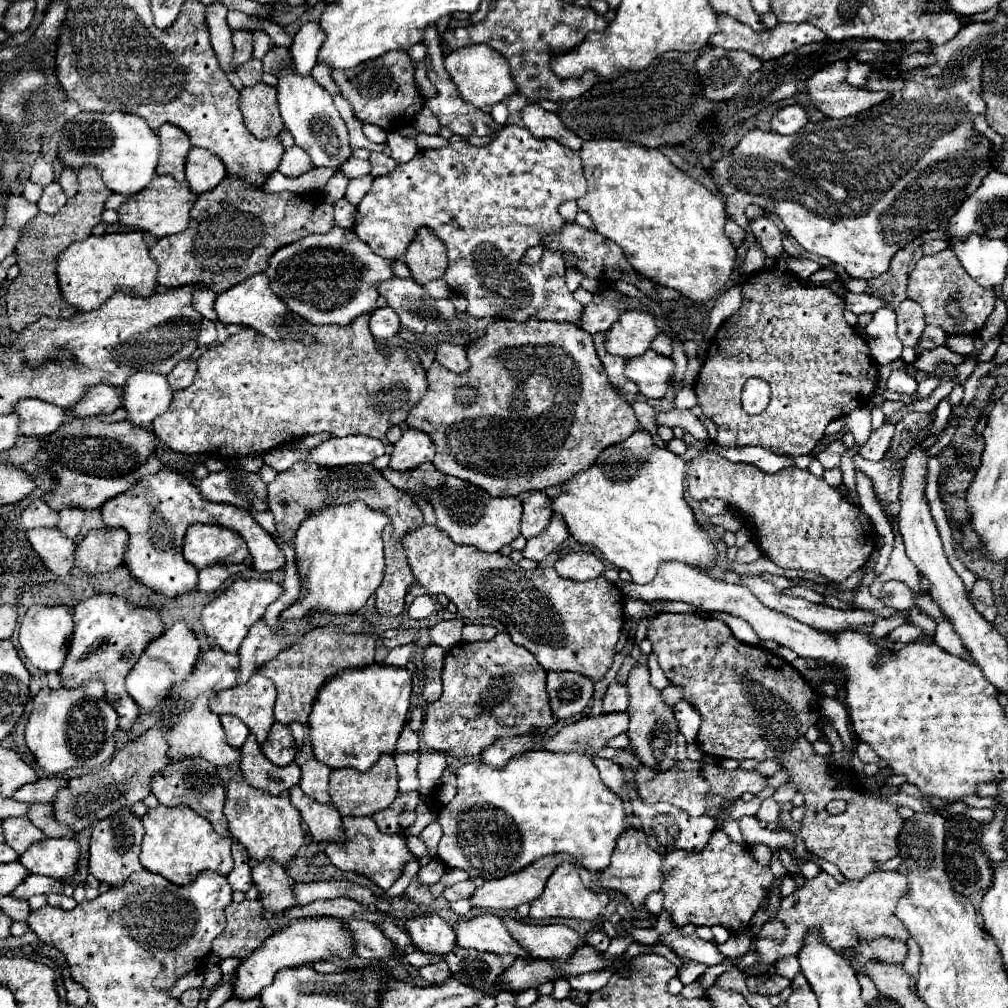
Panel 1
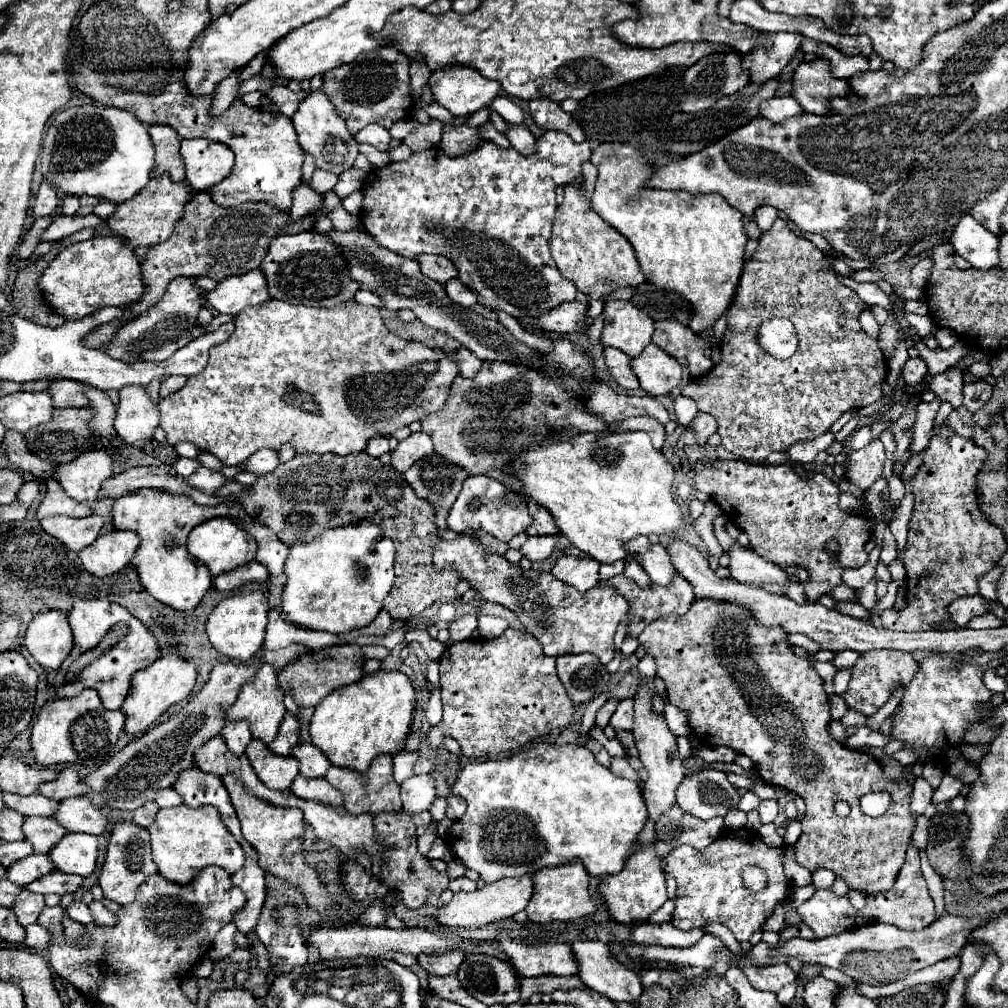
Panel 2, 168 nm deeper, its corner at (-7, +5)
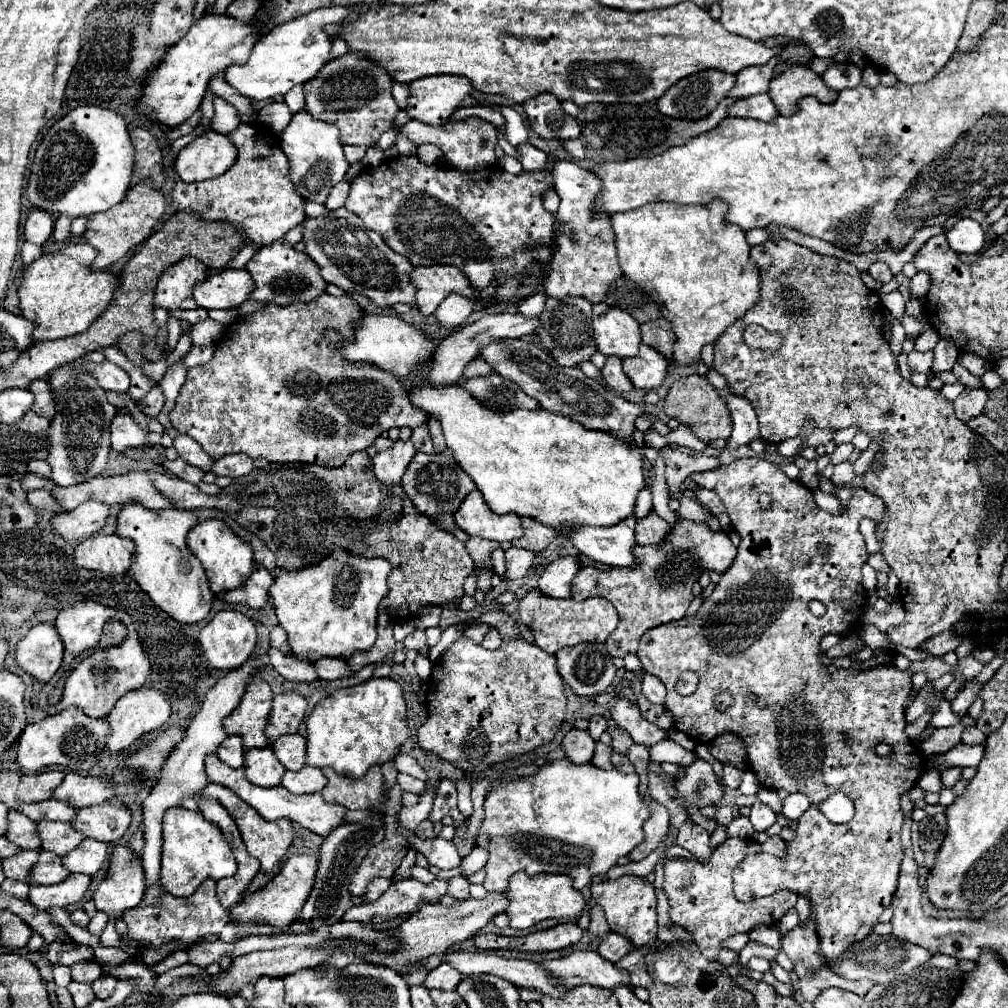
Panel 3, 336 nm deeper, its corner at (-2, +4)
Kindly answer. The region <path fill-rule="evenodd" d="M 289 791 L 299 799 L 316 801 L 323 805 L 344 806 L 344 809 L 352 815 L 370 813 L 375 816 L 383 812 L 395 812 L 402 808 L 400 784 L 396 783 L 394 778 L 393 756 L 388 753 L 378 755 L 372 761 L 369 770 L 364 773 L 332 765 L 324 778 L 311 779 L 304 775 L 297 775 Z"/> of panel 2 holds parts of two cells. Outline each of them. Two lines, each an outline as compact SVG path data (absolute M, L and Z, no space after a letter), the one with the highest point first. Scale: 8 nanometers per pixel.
M391 754L378 755L372 761L369 770L364 771L364 773L359 773L359 771L351 768L332 765L324 779L340 791L344 799L344 809L347 809L347 812L352 813L352 815L370 813L370 815L375 816L383 812L395 812L402 808L400 784L396 783L394 778L394 761Z
M297 775L289 791L299 799L316 801L323 805L343 806L344 803L340 791L332 787L324 778L311 779L304 775Z

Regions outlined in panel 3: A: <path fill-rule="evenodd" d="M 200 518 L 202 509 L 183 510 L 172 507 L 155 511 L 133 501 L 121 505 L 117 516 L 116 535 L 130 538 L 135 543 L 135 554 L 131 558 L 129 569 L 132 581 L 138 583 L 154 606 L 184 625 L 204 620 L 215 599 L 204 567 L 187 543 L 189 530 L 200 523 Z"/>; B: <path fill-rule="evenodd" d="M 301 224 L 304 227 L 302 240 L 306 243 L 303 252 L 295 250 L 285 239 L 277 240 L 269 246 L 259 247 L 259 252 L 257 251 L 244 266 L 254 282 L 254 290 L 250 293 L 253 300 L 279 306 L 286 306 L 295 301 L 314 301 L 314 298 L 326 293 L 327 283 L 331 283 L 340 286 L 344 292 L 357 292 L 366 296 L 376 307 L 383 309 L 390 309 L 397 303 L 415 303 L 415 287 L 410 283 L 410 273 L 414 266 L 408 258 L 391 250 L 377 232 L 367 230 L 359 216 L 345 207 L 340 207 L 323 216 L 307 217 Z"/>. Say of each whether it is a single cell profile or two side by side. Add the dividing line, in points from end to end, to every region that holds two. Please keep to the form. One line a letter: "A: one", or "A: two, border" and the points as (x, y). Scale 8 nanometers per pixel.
A: one
B: two, border (303, 252), (317, 266), (321, 277), (326, 283)

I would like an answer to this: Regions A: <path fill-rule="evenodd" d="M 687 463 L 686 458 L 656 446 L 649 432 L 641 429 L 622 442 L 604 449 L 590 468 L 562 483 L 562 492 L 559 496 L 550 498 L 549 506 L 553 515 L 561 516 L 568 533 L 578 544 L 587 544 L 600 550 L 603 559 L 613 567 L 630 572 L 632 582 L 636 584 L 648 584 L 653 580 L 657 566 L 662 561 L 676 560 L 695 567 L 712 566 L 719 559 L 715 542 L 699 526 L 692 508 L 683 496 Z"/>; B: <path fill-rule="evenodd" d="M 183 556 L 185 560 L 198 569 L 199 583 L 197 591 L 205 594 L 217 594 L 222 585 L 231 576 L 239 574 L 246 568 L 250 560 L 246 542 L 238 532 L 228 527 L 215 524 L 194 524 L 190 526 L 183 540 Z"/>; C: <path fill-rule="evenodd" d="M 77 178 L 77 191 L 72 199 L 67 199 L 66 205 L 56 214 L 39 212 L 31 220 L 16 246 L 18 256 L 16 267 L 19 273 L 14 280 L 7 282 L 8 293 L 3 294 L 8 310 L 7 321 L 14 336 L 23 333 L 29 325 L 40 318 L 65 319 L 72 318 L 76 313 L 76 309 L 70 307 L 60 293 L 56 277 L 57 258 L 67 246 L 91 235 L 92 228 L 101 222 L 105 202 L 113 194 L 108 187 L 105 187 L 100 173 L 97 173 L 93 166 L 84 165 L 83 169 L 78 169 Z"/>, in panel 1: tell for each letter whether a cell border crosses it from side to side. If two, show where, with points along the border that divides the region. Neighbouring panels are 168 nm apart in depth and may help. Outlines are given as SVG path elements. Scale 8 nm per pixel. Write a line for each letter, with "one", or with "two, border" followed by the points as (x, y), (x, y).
A: one
B: two, border (245, 563), (213, 563), (199, 570)
C: one

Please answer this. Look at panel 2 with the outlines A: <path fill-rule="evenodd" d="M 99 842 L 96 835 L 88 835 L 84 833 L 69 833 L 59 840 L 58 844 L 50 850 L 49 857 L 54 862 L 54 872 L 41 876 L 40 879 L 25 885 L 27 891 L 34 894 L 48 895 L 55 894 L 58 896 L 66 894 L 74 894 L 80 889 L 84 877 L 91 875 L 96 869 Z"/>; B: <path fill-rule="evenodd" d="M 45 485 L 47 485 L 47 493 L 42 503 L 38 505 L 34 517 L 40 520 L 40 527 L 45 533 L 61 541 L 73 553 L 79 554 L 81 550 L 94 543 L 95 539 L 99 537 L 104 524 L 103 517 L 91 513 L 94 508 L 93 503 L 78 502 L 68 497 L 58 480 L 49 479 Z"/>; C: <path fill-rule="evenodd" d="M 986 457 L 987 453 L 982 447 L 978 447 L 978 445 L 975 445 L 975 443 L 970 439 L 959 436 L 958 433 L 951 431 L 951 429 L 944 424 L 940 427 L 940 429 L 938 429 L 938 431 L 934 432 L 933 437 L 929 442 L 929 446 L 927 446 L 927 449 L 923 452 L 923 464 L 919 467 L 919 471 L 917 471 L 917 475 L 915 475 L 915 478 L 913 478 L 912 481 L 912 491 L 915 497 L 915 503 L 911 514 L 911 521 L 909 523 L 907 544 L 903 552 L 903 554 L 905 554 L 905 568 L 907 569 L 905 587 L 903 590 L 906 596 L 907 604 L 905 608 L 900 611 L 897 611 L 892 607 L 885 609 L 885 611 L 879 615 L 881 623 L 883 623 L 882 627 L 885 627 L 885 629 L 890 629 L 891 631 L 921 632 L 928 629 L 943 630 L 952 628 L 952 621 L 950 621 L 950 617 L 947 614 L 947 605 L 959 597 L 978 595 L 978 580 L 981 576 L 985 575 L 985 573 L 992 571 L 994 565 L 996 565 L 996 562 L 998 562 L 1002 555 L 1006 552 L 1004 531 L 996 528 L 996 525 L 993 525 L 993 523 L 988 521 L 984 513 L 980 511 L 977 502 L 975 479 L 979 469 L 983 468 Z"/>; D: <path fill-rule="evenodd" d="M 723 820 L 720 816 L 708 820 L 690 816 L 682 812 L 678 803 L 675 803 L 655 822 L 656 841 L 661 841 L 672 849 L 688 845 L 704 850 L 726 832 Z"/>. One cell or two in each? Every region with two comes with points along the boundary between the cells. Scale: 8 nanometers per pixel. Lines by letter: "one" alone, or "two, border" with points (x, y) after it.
A: two, border (55, 870), (58, 869), (62, 872), (78, 874), (83, 877)
B: two, border (90, 514), (82, 517), (56, 514), (46, 516), (40, 520)
C: one
D: one

